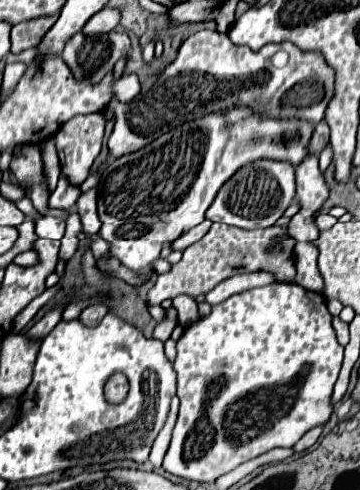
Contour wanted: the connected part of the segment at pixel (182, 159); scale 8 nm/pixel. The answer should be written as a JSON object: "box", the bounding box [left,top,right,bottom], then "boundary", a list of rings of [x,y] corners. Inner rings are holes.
{"box":[98,106,314,272],"boundary":[[[236,106],[228,114],[208,114],[186,122],[174,130],[168,130],[148,146],[120,156],[108,164],[98,184],[98,216],[102,222],[100,238],[110,246],[110,256],[118,258],[122,266],[140,272],[154,262],[162,248],[174,242],[182,232],[188,232],[204,220],[204,212],[212,204],[220,186],[242,166],[260,160],[286,160],[298,164],[306,158],[306,144],[312,136],[314,124],[306,120],[270,120],[254,118],[246,106]]]}

